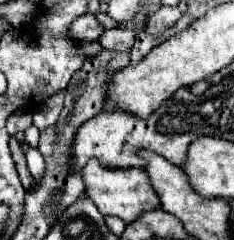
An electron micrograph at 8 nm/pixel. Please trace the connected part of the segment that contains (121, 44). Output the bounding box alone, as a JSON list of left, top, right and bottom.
[98,29,134,51]

